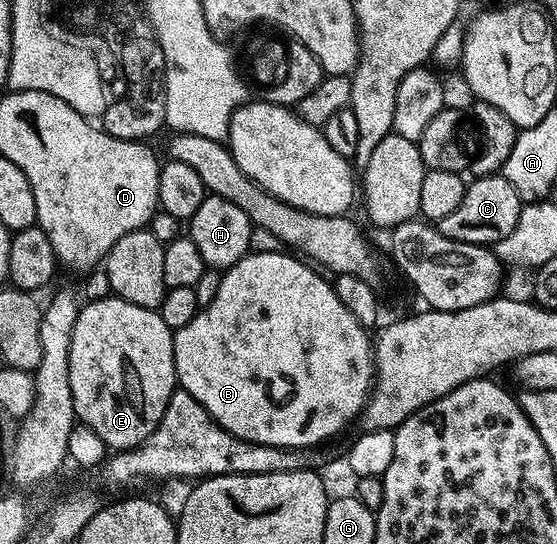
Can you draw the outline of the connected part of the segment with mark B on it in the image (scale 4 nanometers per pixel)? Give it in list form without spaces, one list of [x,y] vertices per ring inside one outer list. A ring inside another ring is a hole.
[[[249,252],[242,260],[233,266],[227,267],[220,275],[218,296],[210,300],[210,304],[197,310],[194,320],[182,328],[178,328],[172,335],[174,348],[174,364],[176,365],[176,381],[179,389],[185,390],[206,412],[212,417],[213,422],[219,424],[223,430],[230,432],[234,437],[247,442],[257,442],[263,446],[283,446],[285,448],[316,448],[318,440],[323,438],[326,443],[334,439],[339,430],[344,430],[348,422],[361,417],[362,411],[370,397],[374,385],[374,346],[370,341],[370,334],[360,322],[354,318],[338,300],[335,285],[323,278],[325,275],[319,269],[311,270],[303,266],[296,258],[288,254],[256,254]]]

